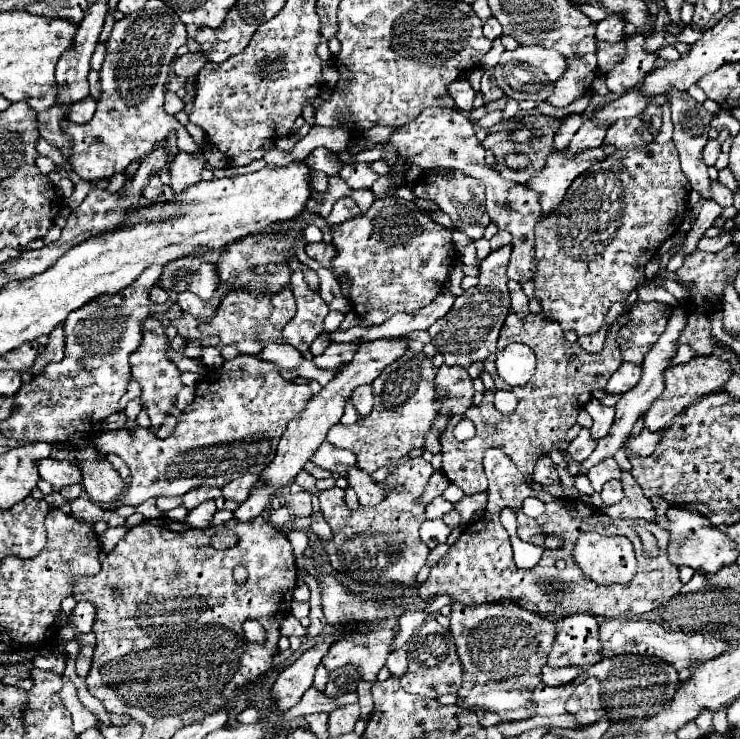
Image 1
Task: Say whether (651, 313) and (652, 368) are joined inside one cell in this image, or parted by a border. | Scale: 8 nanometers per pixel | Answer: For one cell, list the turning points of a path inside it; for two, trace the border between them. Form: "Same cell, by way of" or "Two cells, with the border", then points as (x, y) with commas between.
Two cells, with the border (641, 366), (645, 355), (651, 350), (651, 347), (655, 345), (661, 333), (665, 330), (670, 314), (673, 312), (673, 307)

